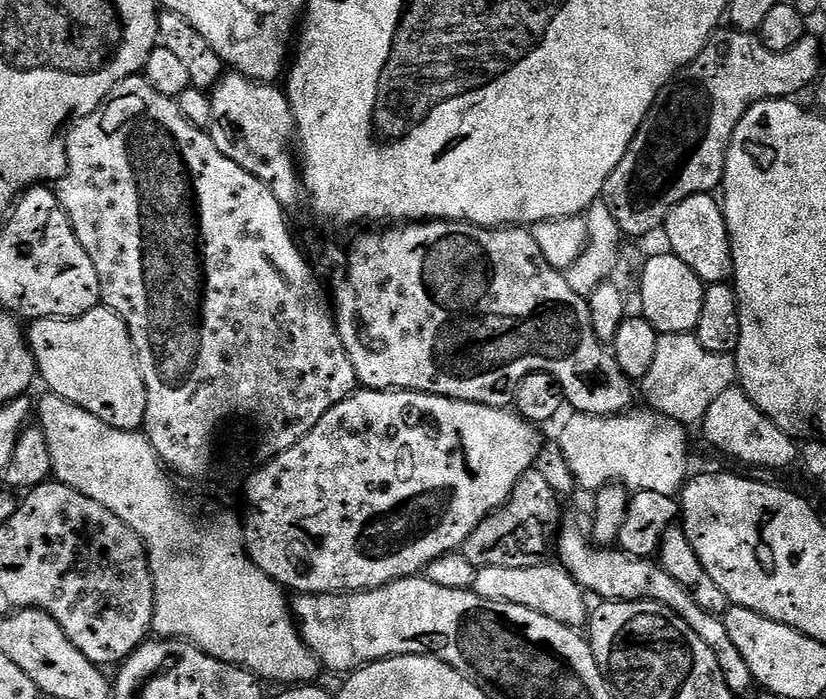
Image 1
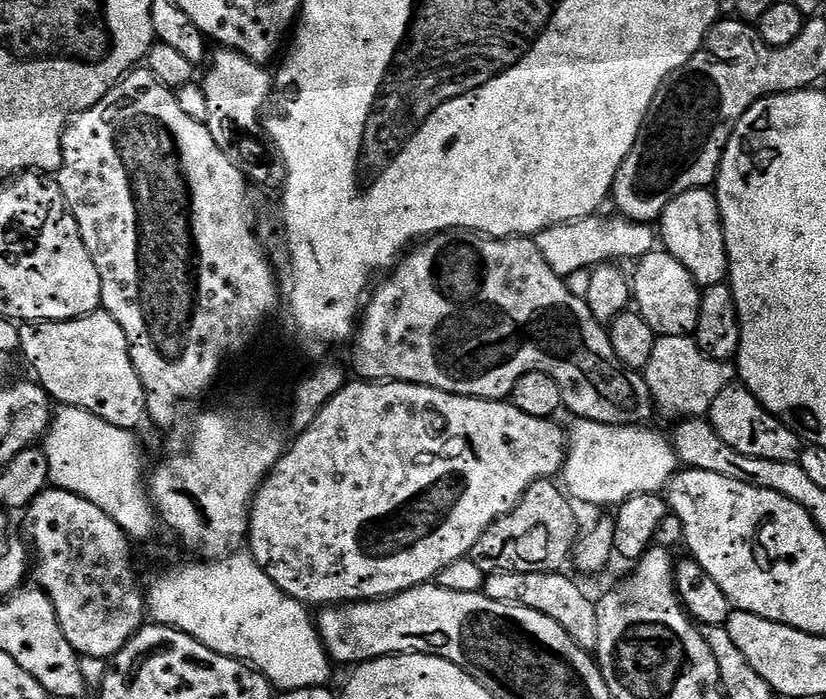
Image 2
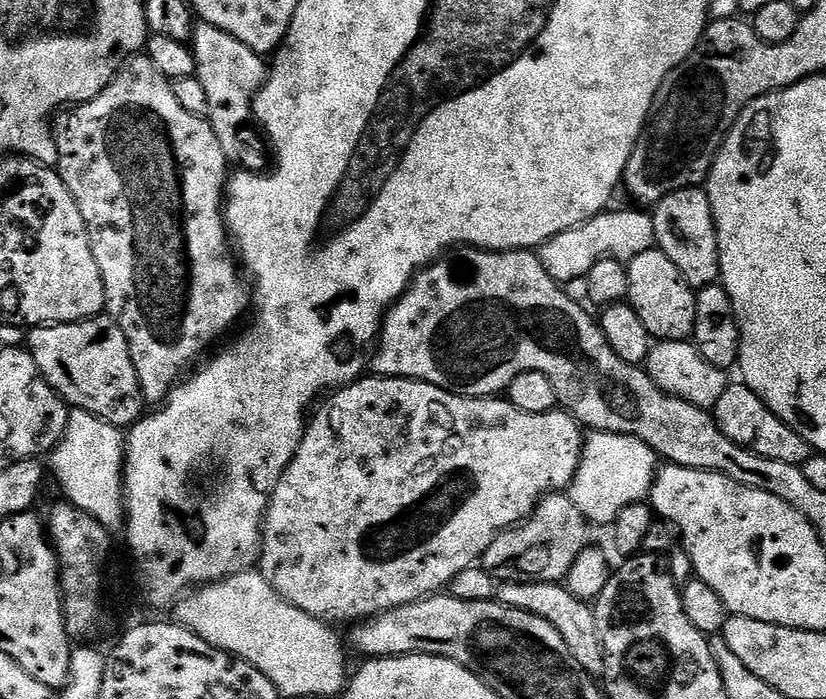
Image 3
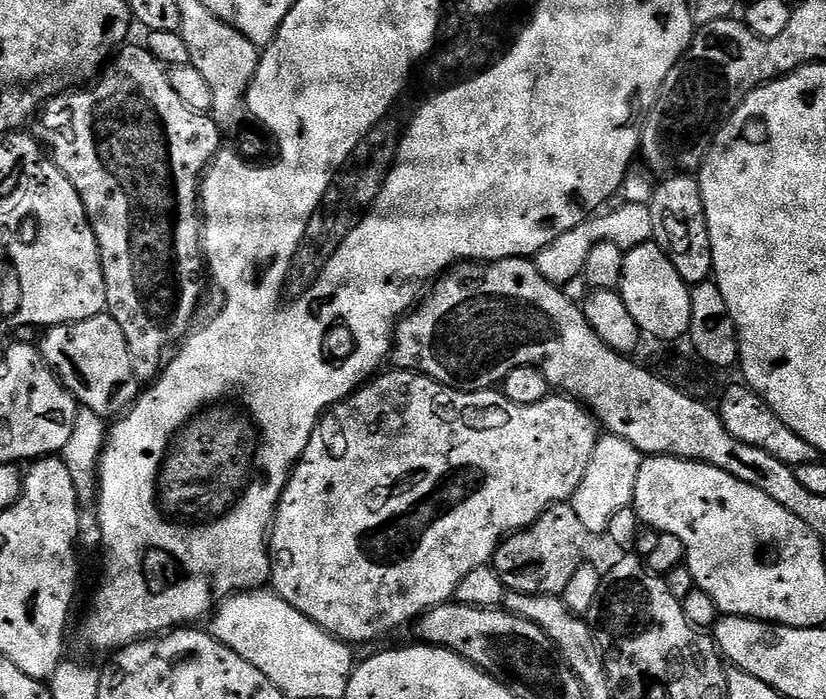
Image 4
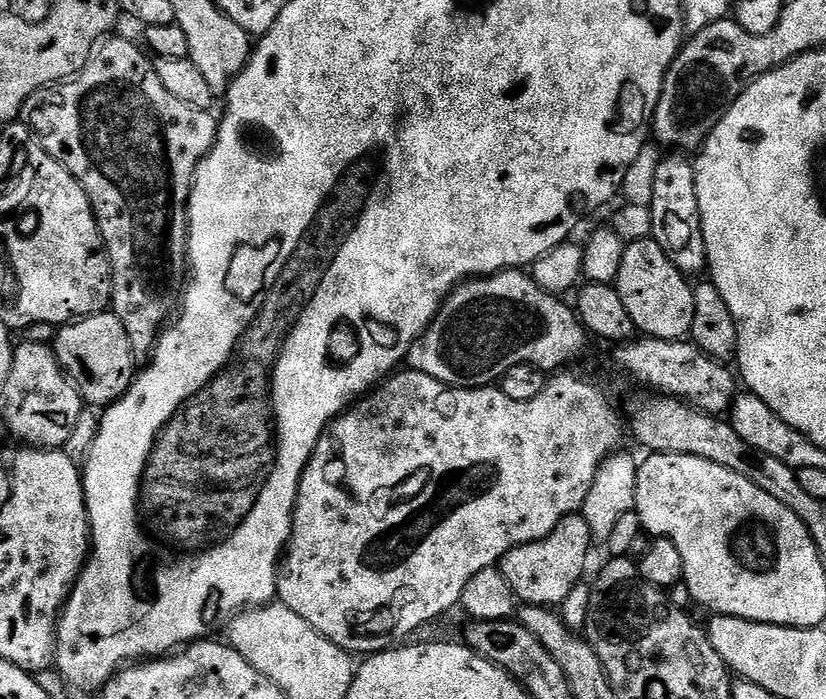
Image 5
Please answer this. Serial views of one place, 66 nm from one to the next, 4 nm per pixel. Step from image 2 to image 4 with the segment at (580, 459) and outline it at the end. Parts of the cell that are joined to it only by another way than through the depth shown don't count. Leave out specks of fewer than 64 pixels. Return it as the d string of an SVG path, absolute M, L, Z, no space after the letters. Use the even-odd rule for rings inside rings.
M604 434L596 443L590 466L586 466L586 474L570 501L574 514L593 537L603 537L614 514L632 504L641 459L642 453L634 445L617 436Z

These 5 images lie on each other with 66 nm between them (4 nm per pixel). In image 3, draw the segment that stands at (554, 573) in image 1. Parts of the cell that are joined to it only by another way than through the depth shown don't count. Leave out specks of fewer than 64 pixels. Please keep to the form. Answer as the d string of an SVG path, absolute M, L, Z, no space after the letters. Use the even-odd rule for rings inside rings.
M510 580L497 587L495 599L511 608L526 610L530 614L538 614L538 618L546 618L546 622L550 622L550 626L554 626L554 630L562 634L562 642L568 647L568 652L574 654L578 666L582 666L584 672L589 672L594 678L603 673L604 651L598 634L596 613L585 601L574 598L574 594L570 594L563 583Z

